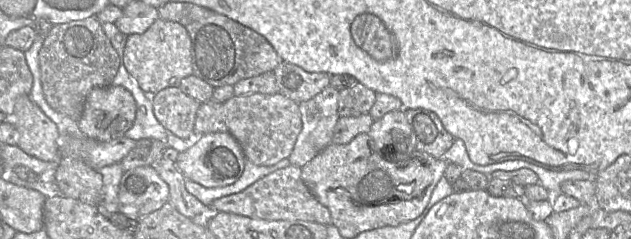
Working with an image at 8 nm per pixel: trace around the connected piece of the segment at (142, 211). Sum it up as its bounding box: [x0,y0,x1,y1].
[118,166,169,220]

